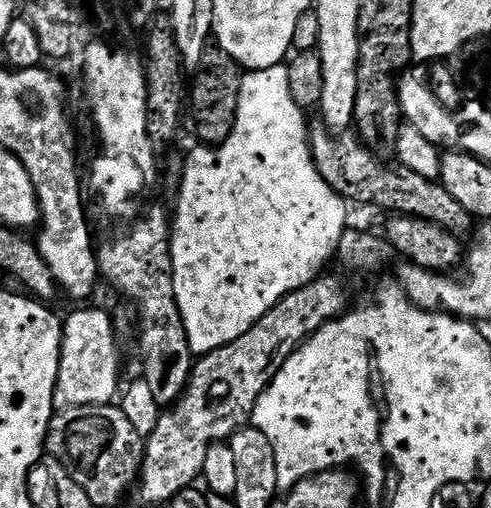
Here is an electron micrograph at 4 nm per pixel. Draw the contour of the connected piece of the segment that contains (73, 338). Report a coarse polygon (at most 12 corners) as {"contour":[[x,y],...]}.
{"contour":[[112,312],[63,319],[55,410],[106,407],[119,379]]}

